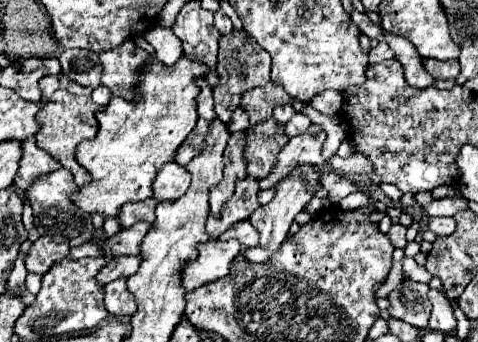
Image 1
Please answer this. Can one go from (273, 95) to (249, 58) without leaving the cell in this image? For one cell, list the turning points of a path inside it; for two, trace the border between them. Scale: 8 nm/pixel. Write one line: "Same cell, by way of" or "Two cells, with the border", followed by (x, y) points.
Two cells, with the border (243, 97), (246, 92), (249, 92), (251, 89), (260, 87), (261, 85), (265, 86), (270, 80)

